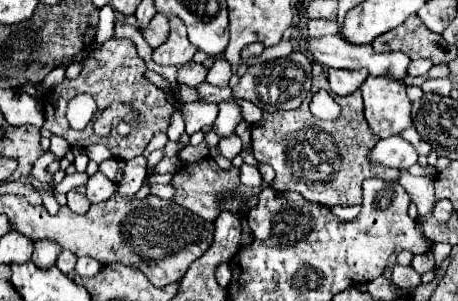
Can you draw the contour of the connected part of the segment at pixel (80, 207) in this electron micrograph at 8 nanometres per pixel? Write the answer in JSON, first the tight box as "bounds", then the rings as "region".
{"bounds":[67,186,91,214],"region":[[[79,186],[67,192],[67,206],[77,214],[85,214],[89,210],[91,202],[87,200],[85,186]]]}

